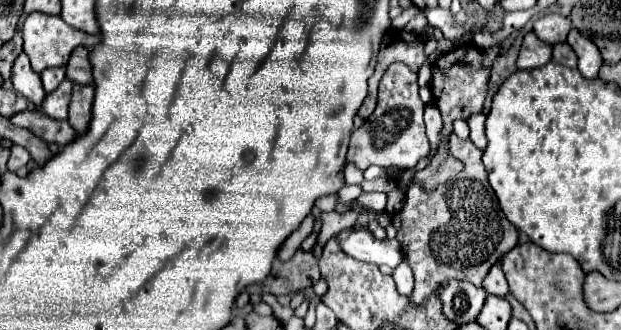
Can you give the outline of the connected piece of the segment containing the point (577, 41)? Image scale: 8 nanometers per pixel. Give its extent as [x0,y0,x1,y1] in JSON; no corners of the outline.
[567,29,603,79]

